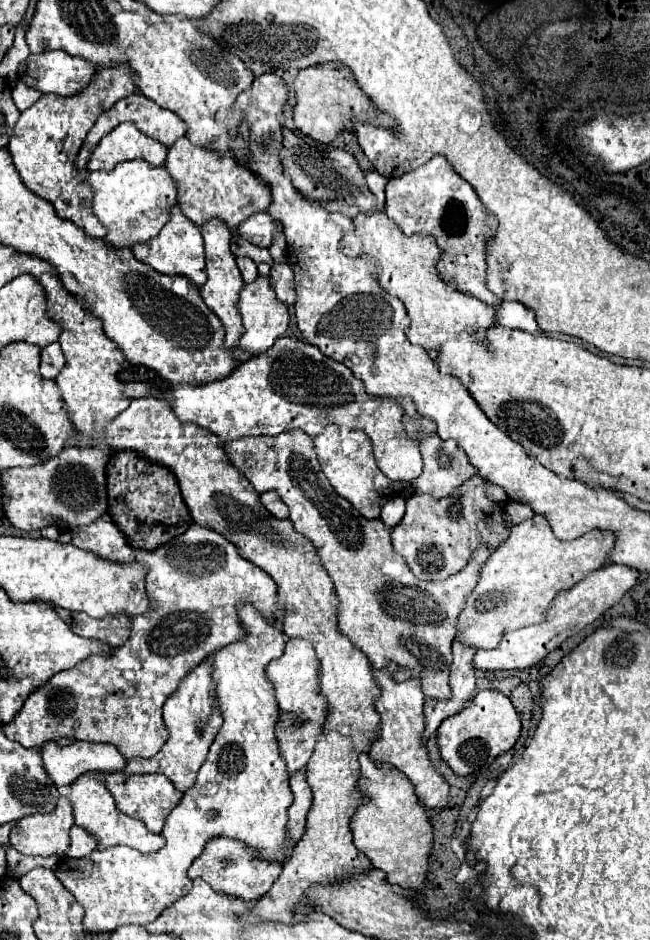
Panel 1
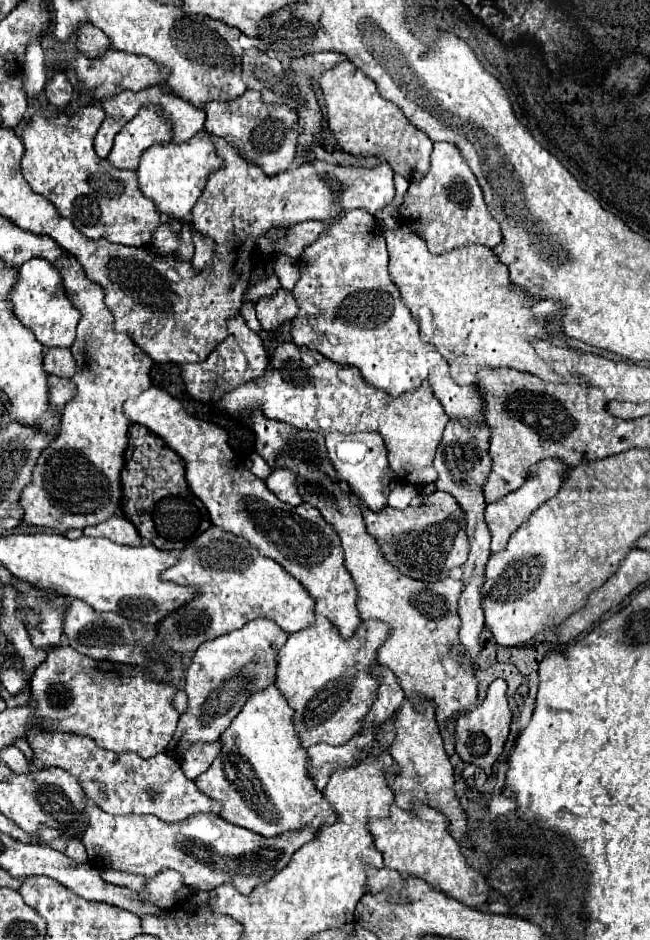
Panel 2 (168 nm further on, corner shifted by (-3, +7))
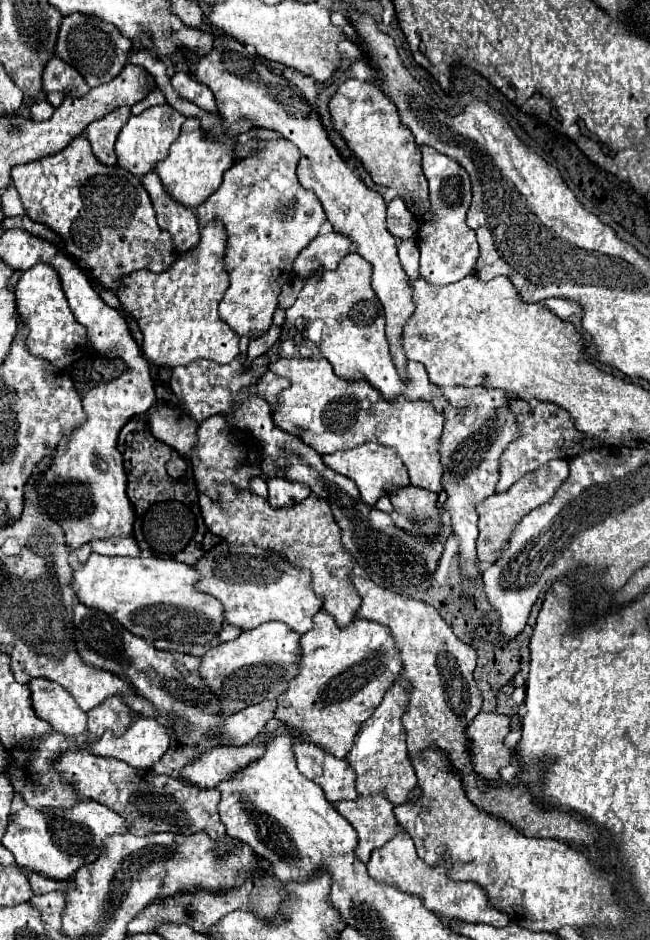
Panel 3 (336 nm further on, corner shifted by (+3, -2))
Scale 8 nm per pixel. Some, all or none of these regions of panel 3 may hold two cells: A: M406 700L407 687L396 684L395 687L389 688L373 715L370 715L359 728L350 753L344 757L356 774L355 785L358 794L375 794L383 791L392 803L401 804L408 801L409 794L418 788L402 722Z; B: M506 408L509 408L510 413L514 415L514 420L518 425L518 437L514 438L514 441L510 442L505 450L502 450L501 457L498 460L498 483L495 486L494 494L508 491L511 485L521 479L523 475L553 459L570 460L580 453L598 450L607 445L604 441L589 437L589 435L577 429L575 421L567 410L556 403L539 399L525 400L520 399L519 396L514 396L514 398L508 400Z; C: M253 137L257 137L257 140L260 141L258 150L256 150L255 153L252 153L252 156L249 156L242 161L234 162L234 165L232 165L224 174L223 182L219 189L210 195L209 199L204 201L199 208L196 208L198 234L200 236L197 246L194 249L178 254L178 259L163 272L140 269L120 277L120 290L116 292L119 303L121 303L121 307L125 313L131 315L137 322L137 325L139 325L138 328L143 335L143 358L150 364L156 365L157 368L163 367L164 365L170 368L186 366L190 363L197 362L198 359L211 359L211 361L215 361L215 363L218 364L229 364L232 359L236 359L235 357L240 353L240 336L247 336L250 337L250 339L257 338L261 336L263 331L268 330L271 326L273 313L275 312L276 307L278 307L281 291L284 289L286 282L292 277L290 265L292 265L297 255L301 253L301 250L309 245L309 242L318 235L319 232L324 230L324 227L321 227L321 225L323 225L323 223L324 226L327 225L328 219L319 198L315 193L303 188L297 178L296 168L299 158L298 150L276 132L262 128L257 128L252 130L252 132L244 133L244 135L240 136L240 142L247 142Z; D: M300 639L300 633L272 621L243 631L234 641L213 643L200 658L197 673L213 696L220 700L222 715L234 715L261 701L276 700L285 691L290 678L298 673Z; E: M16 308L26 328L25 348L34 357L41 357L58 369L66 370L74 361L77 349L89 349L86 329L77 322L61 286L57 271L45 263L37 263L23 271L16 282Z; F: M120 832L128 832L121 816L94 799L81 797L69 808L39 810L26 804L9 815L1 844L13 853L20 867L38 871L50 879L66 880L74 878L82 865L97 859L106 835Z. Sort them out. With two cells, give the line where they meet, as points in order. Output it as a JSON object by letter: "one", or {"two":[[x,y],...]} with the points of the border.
{"A":"one","B":"one","C":{"two":[[198,222],[216,214],[225,227],[225,268],[229,284],[217,310],[240,335]]},"D":"one","E":"one","F":"one"}

